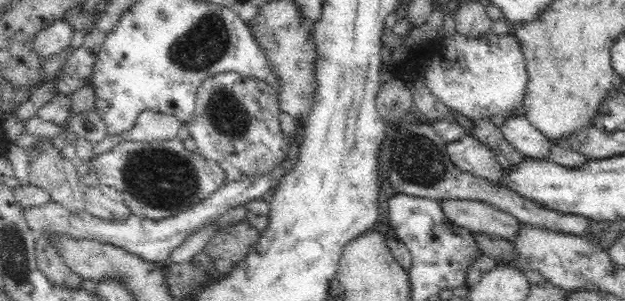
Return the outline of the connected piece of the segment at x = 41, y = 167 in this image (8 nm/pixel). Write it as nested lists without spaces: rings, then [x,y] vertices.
[[[52,144],[35,145],[34,148],[37,146],[45,148],[45,152],[30,161],[30,183],[44,189],[51,201],[66,211],[72,211],[72,214],[86,211],[84,184],[78,177],[74,162],[60,156]]]

